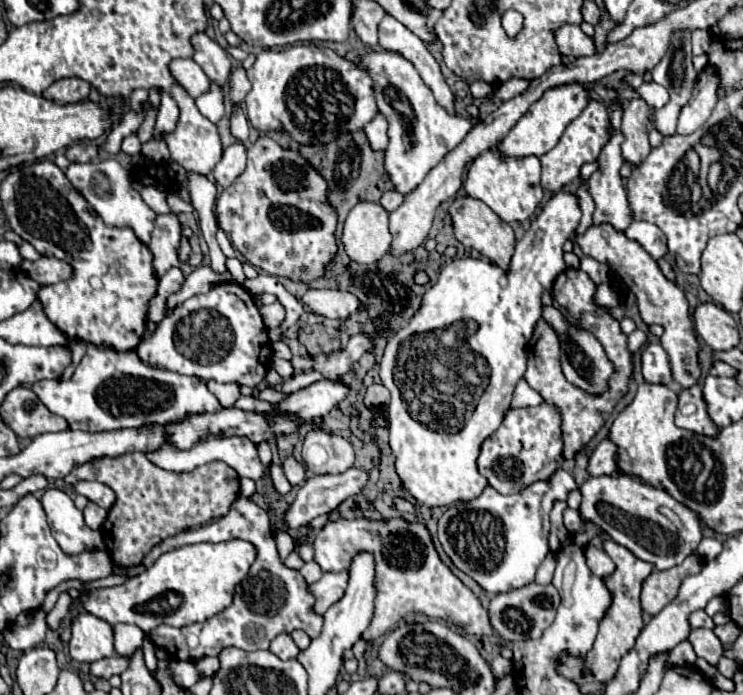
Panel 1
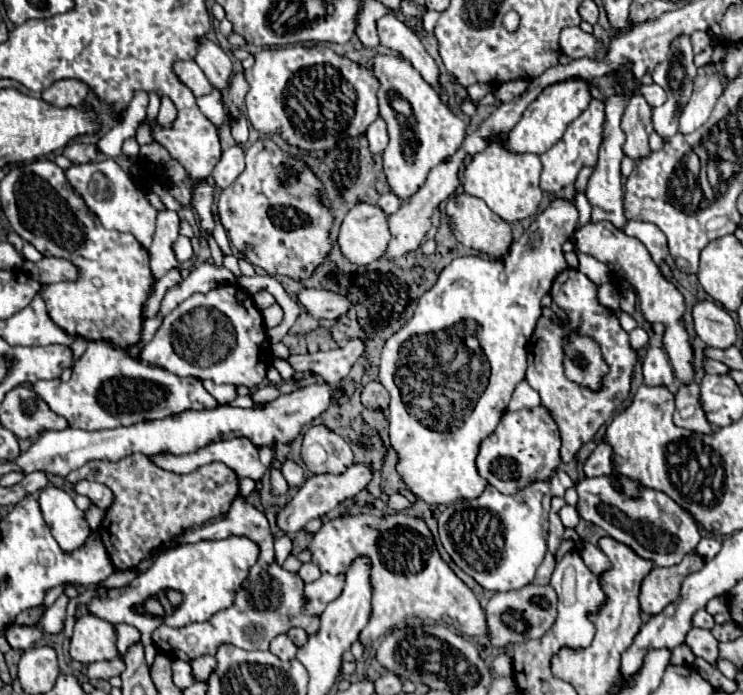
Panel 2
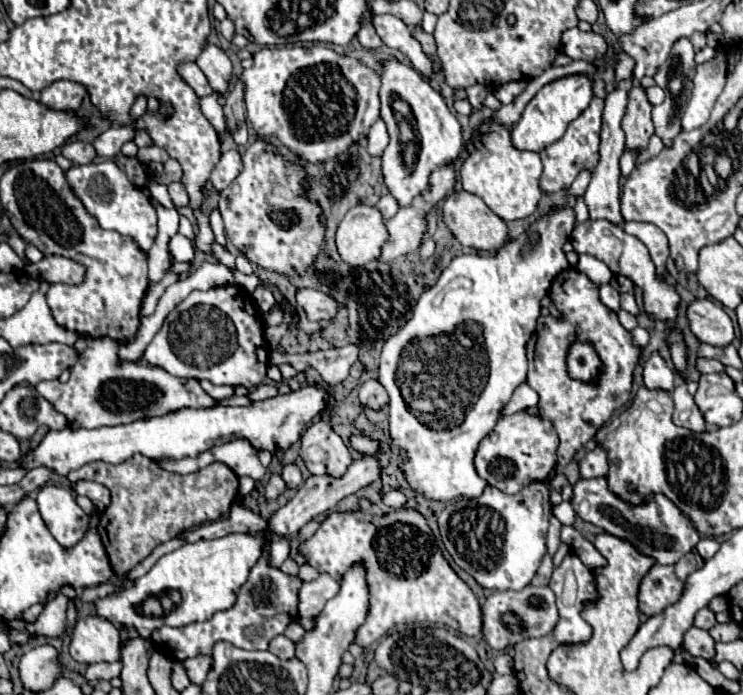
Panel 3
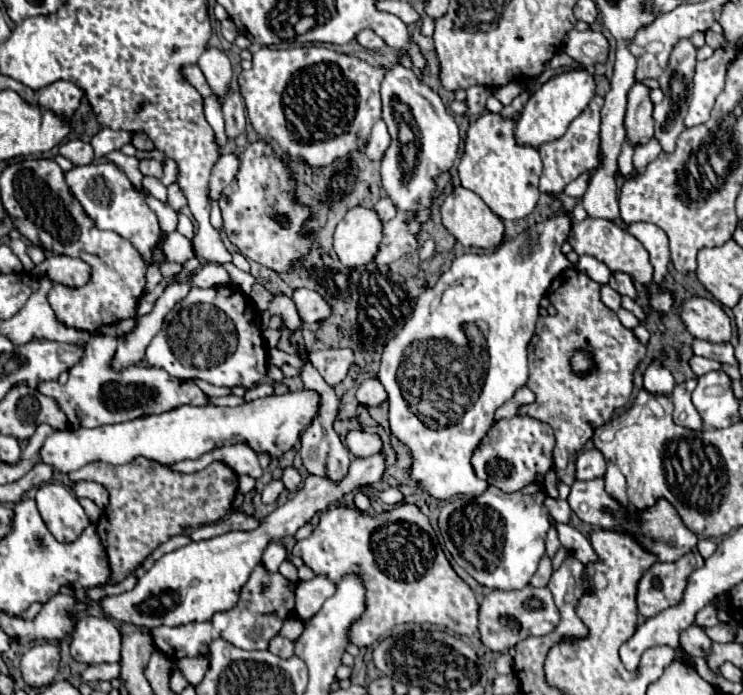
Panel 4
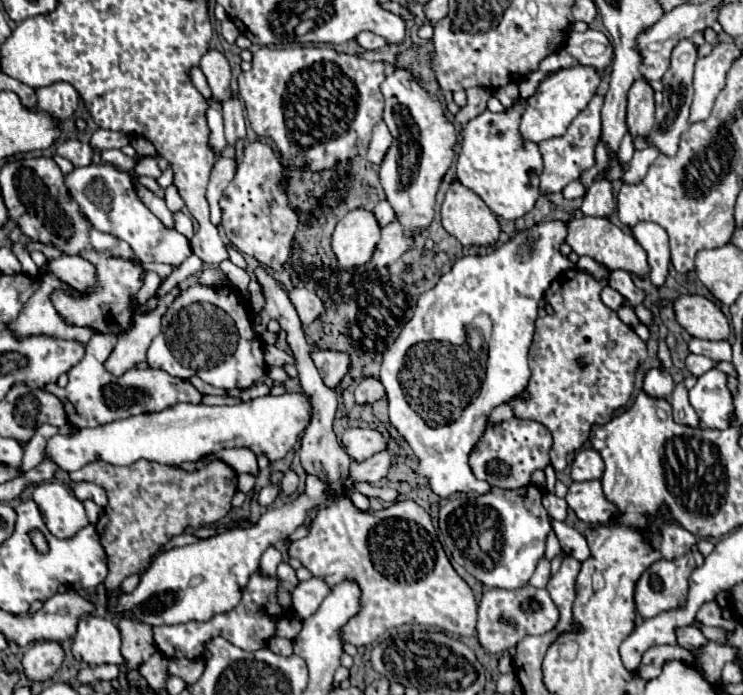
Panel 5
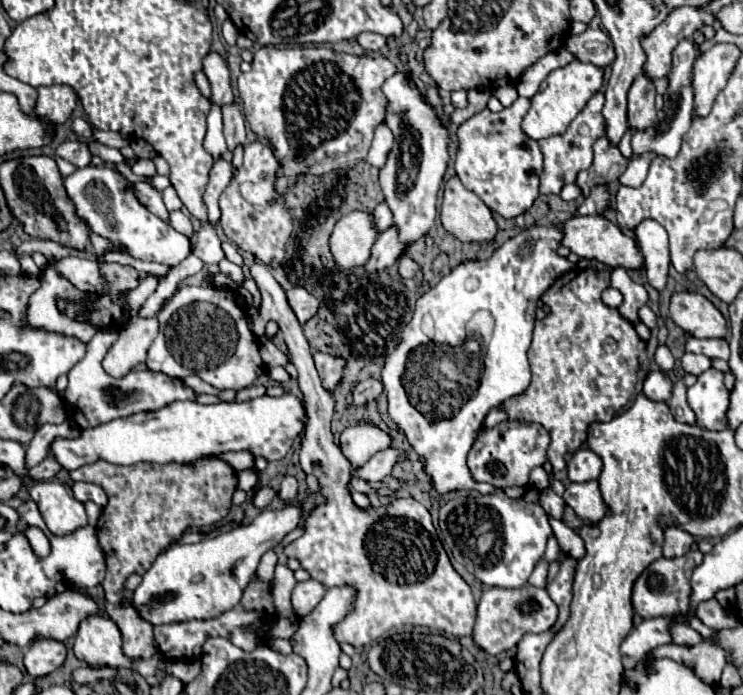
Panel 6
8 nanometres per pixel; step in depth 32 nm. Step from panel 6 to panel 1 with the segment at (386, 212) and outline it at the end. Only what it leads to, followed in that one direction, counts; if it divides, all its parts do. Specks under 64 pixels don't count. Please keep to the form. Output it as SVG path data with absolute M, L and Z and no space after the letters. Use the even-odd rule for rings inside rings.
M388 190L388 192L384 192L384 194L382 194L380 204L382 204L382 206L388 210L388 212L392 212L392 210L396 210L396 208L402 204L402 200L404 200L404 196L402 196L400 192Z

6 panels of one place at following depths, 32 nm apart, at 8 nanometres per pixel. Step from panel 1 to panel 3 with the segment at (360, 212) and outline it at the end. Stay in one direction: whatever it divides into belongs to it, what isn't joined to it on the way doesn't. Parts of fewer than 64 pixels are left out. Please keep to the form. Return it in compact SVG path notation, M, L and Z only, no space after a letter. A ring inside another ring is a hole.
M358 204L354 206L338 226L336 246L344 262L352 266L364 266L378 260L382 246L388 240L386 220L378 208Z

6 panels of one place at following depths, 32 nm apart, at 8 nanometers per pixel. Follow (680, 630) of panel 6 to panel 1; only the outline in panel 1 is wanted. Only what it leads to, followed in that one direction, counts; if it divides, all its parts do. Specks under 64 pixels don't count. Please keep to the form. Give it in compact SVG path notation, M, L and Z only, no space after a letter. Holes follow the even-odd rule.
M692 630L688 640L692 642L696 656L704 658L712 666L716 666L718 660L724 656L724 646L714 630Z

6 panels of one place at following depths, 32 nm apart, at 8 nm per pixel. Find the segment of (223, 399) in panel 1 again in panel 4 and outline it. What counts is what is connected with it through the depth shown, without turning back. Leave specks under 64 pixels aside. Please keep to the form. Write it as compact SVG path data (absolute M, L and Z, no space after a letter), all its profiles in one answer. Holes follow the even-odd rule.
M196 380L196 384L208 394L208 396L230 396L232 390L226 388L226 386L212 386L210 382L204 382L204 380Z

